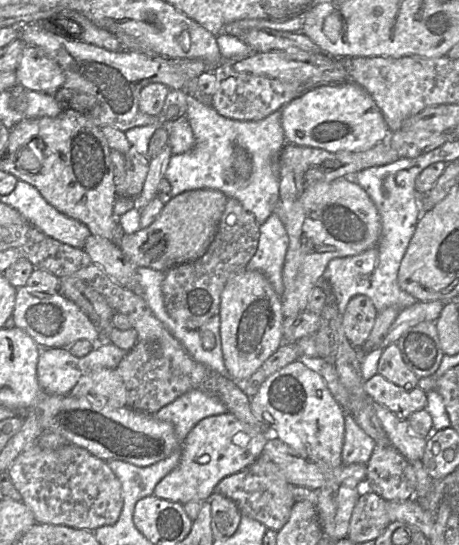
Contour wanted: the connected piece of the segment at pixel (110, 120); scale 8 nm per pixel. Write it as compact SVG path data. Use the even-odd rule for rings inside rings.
M38 24L18 26L18 37L27 46L42 48L60 66L64 83L53 96L63 111L77 111L100 128L110 126L123 132L137 126L161 122L160 115L150 116L139 110L140 92L148 84L162 83L173 90L187 90L187 84L203 72L219 72L232 63L222 60L221 64L212 65L199 59L169 59L135 50L109 51L83 41L55 35Z

